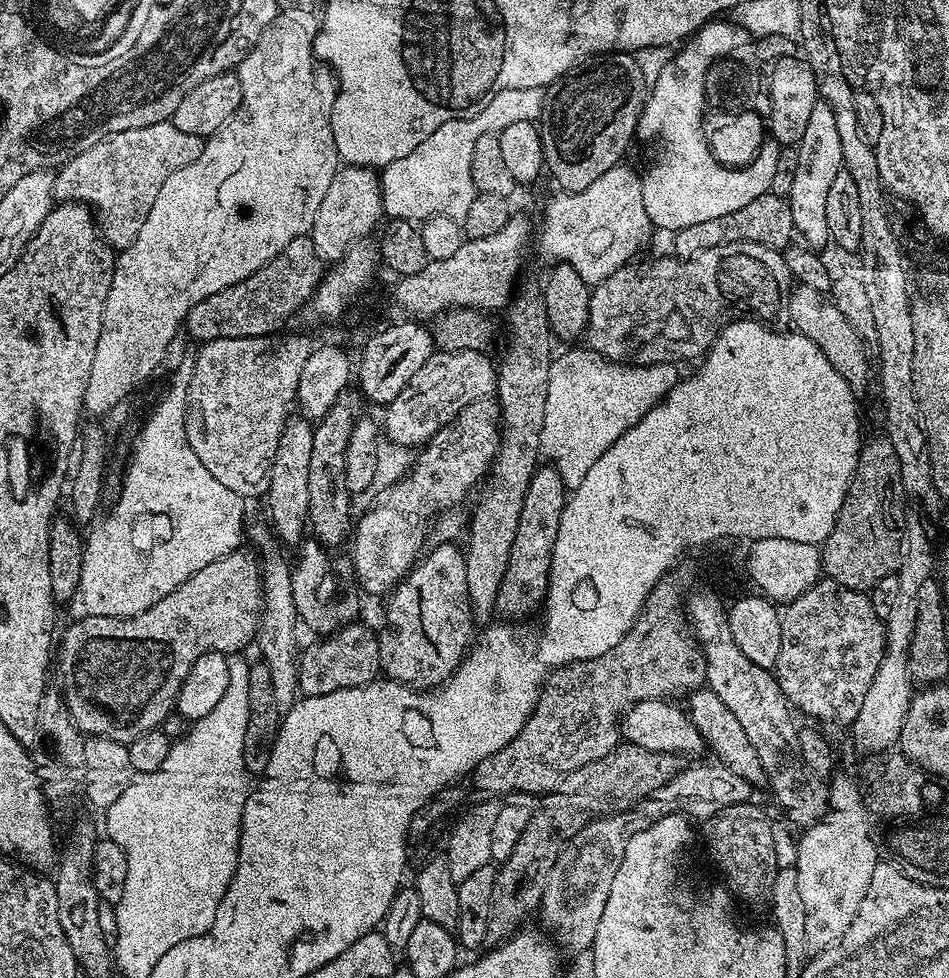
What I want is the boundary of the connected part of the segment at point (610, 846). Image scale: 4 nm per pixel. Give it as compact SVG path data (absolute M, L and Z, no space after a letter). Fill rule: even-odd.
M652 798L629 812L604 816L578 830L562 854L558 854L558 862L552 864L550 878L540 899L538 916L544 919L543 927L565 953L584 954L591 949L594 934L598 934L598 922L602 919L600 911L606 906L606 894L610 894L610 882L614 882L626 842L665 812L660 798Z

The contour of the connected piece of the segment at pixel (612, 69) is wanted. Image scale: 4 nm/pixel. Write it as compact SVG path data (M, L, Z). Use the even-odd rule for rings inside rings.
M609 52L589 58L579 65L578 70L562 74L548 85L538 127L546 172L556 179L557 189L566 192L586 190L590 182L602 178L606 170L625 159L624 151L636 140L636 127L649 91L642 78L642 70L638 70L638 62L631 52Z

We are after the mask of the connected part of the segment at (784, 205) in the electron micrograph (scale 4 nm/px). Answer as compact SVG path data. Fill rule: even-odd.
M767 192L762 194L762 198L754 198L754 202L742 206L742 210L734 210L734 214L722 214L722 218L709 218L707 222L698 222L678 230L671 237L671 251L679 259L689 260L700 252L714 246L726 246L730 242L758 242L767 248L783 250L793 243L795 230L794 214L790 214L787 199Z

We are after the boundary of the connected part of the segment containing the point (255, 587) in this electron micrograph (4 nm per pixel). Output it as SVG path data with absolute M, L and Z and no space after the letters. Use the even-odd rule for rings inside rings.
M237 550L231 552L214 562L210 562L210 566L202 566L202 570L198 570L198 574L186 578L186 582L182 582L182 586L178 586L178 590L170 590L170 594L166 594L166 598L162 598L162 602L154 602L154 606L150 606L142 614L134 614L133 616L85 615L83 617L84 620L74 621L65 630L64 637L61 640L59 637L58 660L60 656L60 676L64 679L62 695L68 706L68 713L73 724L80 729L85 737L105 736L114 742L122 742L129 745L142 734L157 731L163 725L164 721L173 715L182 682L190 674L190 666L194 666L194 662L198 662L198 658L202 658L202 654L210 654L211 652L240 654L245 651L243 648L248 643L251 645L255 641L257 625L260 622L261 604L263 602L261 561L258 557L256 558L255 554L257 555L257 553L255 551L252 551L253 553L244 551Z

